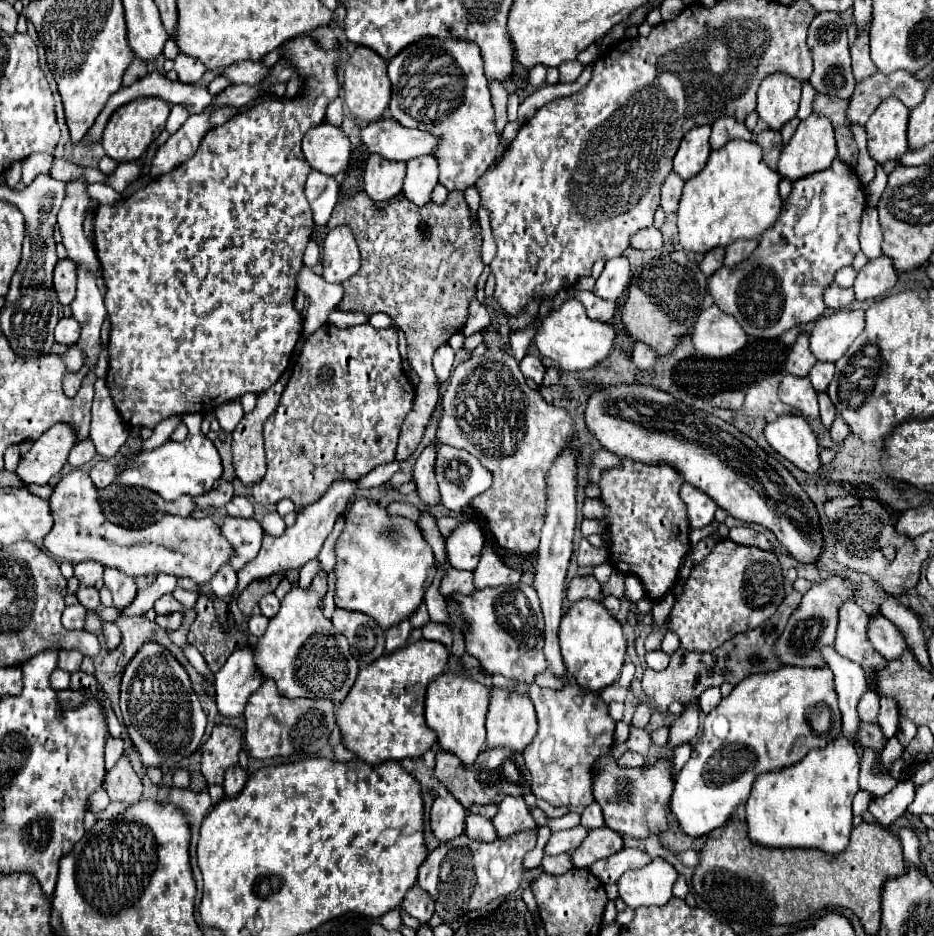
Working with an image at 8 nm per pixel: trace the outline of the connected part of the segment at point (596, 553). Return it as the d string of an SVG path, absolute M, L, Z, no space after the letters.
M582 538L580 540L580 546L578 546L578 550L576 550L576 560L578 560L578 564L580 566L600 566L600 564L607 563L608 560L608 548L603 547L598 550L598 548L594 548L586 538Z

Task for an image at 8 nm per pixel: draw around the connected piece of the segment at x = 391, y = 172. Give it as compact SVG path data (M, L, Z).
M372 154L366 164L364 192L374 202L392 200L402 190L404 172L406 172L406 162L394 162L394 160L386 160L382 156Z

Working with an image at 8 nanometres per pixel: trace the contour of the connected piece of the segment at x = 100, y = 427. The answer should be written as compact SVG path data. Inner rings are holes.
M98 380L94 384L96 396L92 404L92 424L90 424L90 438L96 444L96 452L104 458L114 458L120 446L128 438L128 430L124 422L118 418L114 410L114 402L110 392L106 390L106 382Z

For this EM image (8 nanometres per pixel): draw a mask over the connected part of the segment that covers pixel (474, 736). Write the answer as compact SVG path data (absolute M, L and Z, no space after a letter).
M446 670L442 676L436 676L426 690L426 702L424 702L426 724L438 734L442 750L456 754L468 766L486 748L484 720L488 710L488 696L490 690L484 684L466 678L454 670Z

